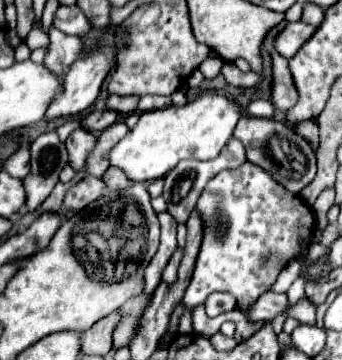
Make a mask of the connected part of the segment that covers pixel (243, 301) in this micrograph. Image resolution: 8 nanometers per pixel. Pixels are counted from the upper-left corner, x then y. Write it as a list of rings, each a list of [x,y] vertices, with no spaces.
[[[251,162],[239,166],[237,170],[221,170],[215,178],[211,178],[211,182],[201,192],[195,210],[203,222],[203,240],[195,260],[191,282],[181,300],[181,334],[193,334],[193,308],[203,304],[211,292],[229,292],[237,298],[239,306],[253,304],[265,290],[269,290],[275,284],[279,272],[289,264],[291,258],[295,258],[301,252],[303,242],[313,236],[317,226],[311,208],[301,200],[301,196],[289,192],[285,186],[275,182],[275,178],[267,170],[263,170],[261,166],[253,166]]]

